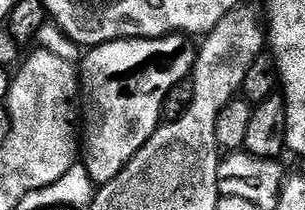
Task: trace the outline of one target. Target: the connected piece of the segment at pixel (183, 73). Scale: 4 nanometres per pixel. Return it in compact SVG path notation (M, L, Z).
M161 35L158 39L113 39L93 47L79 63L83 96L83 162L94 184L109 183L119 177L126 165L143 149L145 142L157 132L162 122L161 106L176 83L190 78L197 62L198 48L181 35Z

